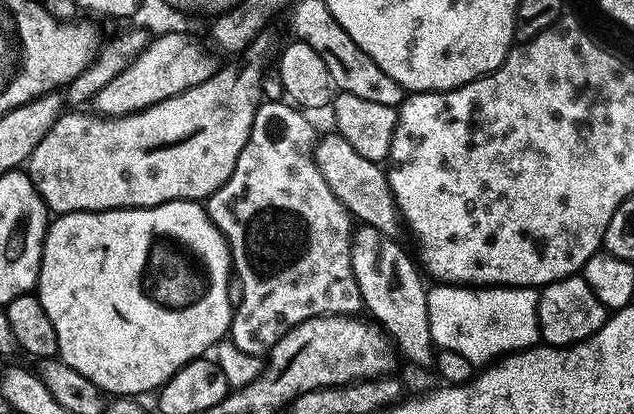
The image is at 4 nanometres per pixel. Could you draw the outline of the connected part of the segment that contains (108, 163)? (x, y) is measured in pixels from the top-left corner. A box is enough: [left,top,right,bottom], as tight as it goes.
[28,46,264,214]

